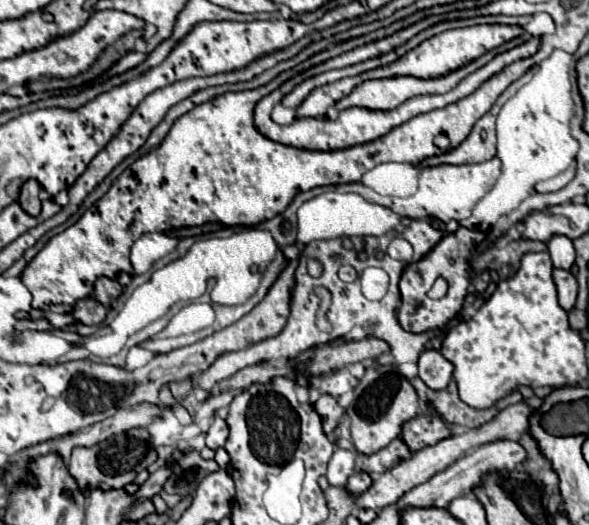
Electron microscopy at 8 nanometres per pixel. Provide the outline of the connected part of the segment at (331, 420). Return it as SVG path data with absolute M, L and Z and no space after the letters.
M323 394L315 404L313 408L317 410L319 418L321 418L321 424L323 424L323 430L325 434L331 434L335 430L335 426L339 424L339 418L343 414L343 408L337 404L337 400L329 394Z

